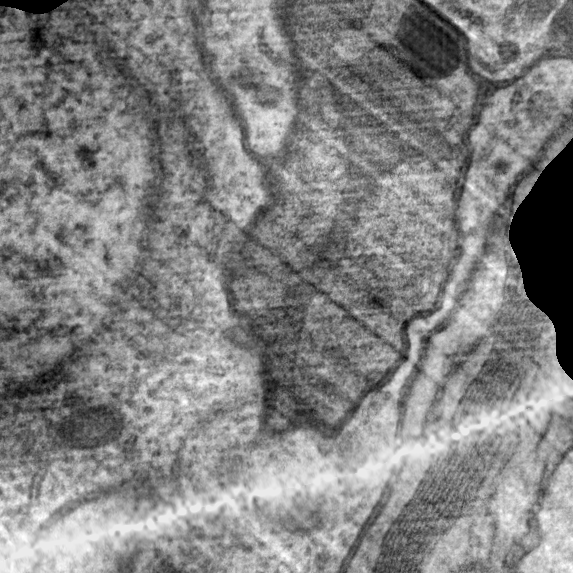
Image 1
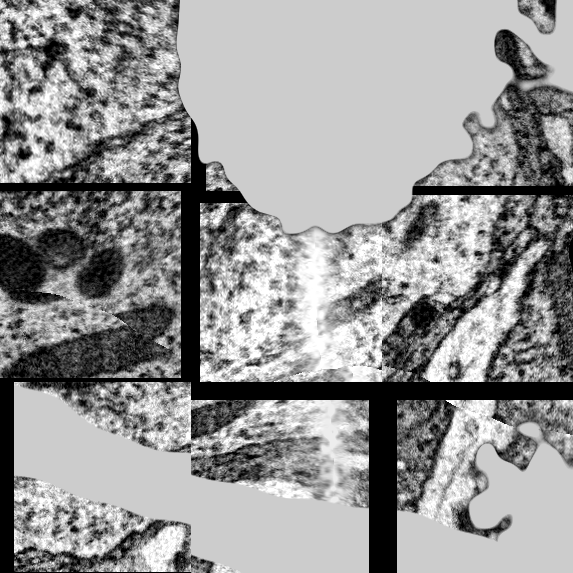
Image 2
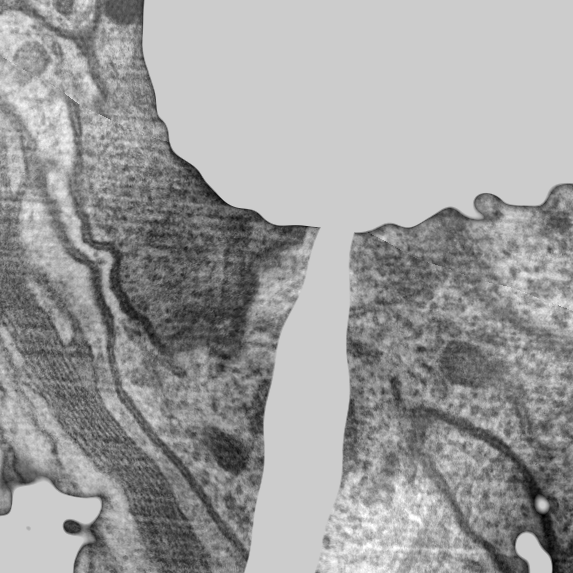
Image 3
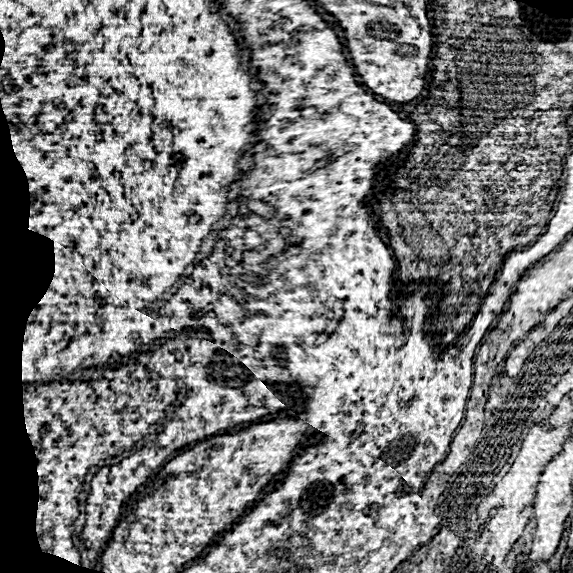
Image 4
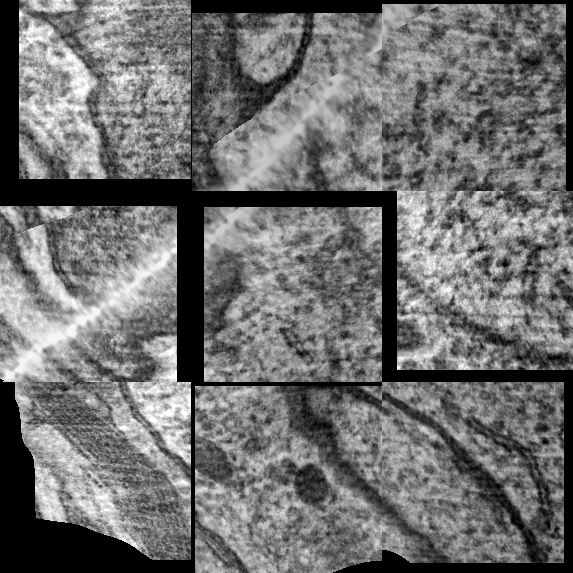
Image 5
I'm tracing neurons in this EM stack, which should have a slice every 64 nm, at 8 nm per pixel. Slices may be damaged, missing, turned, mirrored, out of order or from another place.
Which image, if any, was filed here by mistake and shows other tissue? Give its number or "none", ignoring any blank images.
2

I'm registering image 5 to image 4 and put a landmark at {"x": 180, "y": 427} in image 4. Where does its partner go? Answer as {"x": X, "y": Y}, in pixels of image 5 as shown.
{"x": 426, "y": 397}

